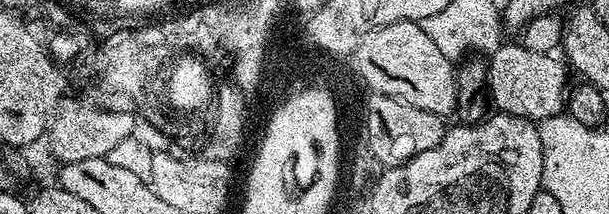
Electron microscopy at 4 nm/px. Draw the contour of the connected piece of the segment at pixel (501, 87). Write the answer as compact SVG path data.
M503 42L489 56L487 86L491 93L491 103L498 111L526 120L538 122L553 118L564 111L567 103L567 72L569 73L568 65L558 55L550 52L537 54L533 50L525 50L522 42Z

